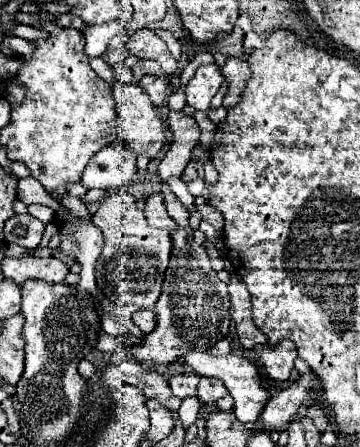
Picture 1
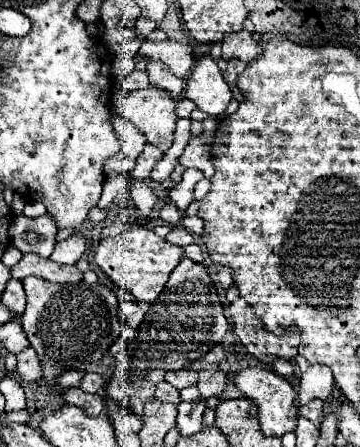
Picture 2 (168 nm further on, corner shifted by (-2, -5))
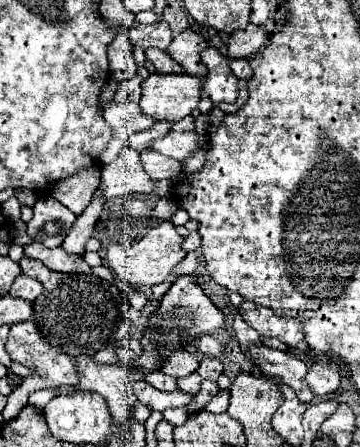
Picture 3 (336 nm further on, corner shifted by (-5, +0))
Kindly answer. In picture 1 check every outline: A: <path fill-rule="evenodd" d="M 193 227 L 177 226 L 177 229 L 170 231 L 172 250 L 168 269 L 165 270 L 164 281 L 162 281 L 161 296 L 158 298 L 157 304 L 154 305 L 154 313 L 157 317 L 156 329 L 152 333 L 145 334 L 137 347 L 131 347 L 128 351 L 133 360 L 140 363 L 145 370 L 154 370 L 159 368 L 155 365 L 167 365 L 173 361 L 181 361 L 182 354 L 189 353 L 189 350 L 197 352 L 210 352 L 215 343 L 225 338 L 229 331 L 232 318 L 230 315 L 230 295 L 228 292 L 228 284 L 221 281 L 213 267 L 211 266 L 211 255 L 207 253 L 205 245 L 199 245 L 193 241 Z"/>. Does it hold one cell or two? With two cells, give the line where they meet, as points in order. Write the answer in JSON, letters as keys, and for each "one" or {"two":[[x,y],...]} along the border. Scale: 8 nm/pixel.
{"A":"one"}

